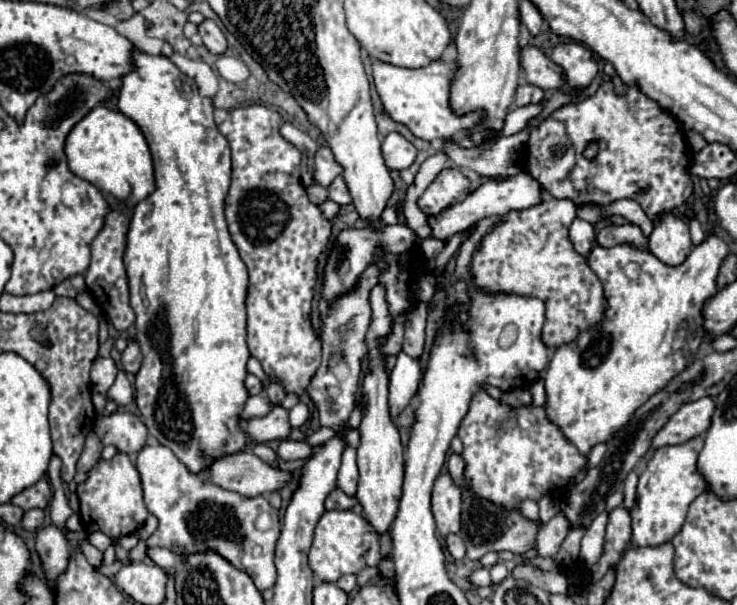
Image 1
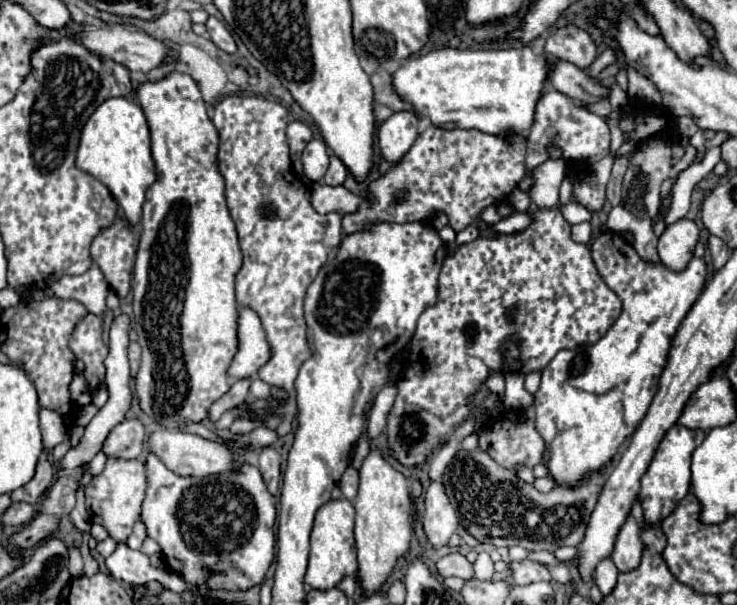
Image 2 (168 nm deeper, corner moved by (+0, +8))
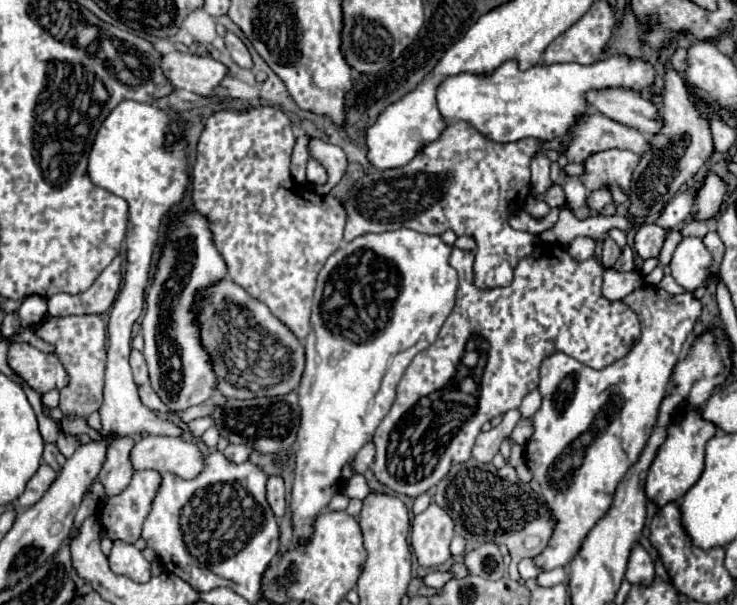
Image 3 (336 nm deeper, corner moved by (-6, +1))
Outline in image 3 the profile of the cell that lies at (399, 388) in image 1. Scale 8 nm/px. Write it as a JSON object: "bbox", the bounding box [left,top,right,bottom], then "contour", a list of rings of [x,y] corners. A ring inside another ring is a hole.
{"bbox":[353,442,375,474],"contour":[[[367,442],[355,456],[355,462],[353,462],[353,470],[357,474],[363,474],[371,464],[373,464],[373,458],[375,458],[375,446],[371,442]]]}

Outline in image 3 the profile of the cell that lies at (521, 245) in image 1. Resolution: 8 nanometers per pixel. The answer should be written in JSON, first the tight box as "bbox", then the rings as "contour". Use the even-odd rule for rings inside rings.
{"bbox":[373,244,639,498],"contour":[[[537,244],[535,250],[515,266],[513,282],[493,290],[479,290],[473,284],[473,262],[475,254],[471,250],[453,248],[449,264],[459,274],[457,304],[445,320],[437,340],[409,364],[397,386],[397,400],[373,436],[377,448],[373,462],[375,478],[391,490],[411,498],[431,490],[449,472],[451,464],[465,462],[471,456],[475,438],[485,422],[511,408],[519,408],[521,400],[539,388],[539,364],[547,356],[565,352],[575,360],[601,370],[623,358],[639,336],[639,318],[635,312],[623,302],[611,302],[603,296],[601,286],[605,268],[595,258],[579,262],[563,244]],[[459,366],[465,366],[465,388],[453,388]]]}

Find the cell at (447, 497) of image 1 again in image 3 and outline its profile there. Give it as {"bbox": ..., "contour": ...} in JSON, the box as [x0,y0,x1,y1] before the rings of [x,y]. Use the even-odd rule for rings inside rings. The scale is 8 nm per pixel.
{"bbox":[411,502,455,566],"contour":[[[435,502],[415,516],[411,530],[411,546],[421,566],[441,566],[451,558],[449,544],[455,536],[455,524]]]}

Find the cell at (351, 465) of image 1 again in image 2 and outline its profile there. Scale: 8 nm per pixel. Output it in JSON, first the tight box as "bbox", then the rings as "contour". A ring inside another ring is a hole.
{"bbox":[339,467,359,501],"contour":[[[349,467],[349,469],[343,473],[341,481],[339,481],[339,487],[341,487],[345,499],[349,499],[349,501],[355,499],[355,495],[357,495],[357,483],[359,483],[359,471],[353,469],[353,467]]]}

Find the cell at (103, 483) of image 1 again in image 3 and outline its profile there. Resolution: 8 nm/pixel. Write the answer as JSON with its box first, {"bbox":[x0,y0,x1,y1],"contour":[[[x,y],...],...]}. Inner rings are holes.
{"bbox":[99,470,161,544],"contour":[[[143,470],[143,472],[135,472],[131,478],[131,484],[119,494],[119,496],[109,496],[103,506],[99,508],[99,522],[105,528],[107,536],[115,542],[115,540],[123,540],[127,544],[135,544],[141,536],[141,526],[145,516],[151,510],[151,502],[157,494],[157,488],[161,484],[161,474],[155,470]]]}

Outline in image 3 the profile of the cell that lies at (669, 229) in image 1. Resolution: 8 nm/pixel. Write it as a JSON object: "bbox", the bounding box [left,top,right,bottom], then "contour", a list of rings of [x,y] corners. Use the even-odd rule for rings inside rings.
{"bbox":[671,238,713,292],"contour":[[[683,238],[671,258],[671,276],[679,286],[693,292],[709,278],[709,266],[713,264],[701,238]]]}

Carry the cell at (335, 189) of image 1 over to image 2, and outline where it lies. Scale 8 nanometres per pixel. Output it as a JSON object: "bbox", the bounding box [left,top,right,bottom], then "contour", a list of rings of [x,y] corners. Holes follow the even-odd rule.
{"bbox":[323,155,347,185],"contour":[[[331,155],[331,163],[329,163],[329,169],[327,169],[323,181],[327,185],[341,185],[345,181],[345,175],[347,175],[345,163],[337,155]]]}

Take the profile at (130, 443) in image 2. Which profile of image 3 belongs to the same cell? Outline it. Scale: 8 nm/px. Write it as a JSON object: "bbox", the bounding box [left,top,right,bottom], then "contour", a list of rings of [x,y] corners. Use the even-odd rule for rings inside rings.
{"bbox":[97,436,135,496],"contour":[[[131,436],[115,440],[107,450],[107,460],[97,476],[97,480],[105,486],[107,496],[119,494],[131,482],[133,468],[131,468],[131,448],[135,440]]]}

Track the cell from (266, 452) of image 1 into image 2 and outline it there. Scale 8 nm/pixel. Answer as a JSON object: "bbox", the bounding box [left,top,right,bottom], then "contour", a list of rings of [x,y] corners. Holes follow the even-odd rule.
{"bbox":[259,447,281,495],"contour":[[[265,447],[259,455],[259,469],[269,493],[277,495],[281,483],[281,455],[273,447]]]}

